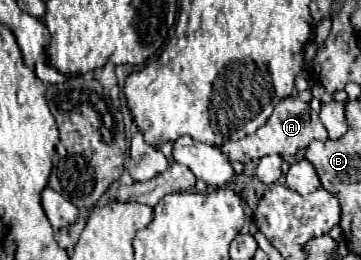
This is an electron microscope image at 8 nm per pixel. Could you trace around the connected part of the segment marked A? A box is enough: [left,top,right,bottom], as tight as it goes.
[222,98,328,164]

